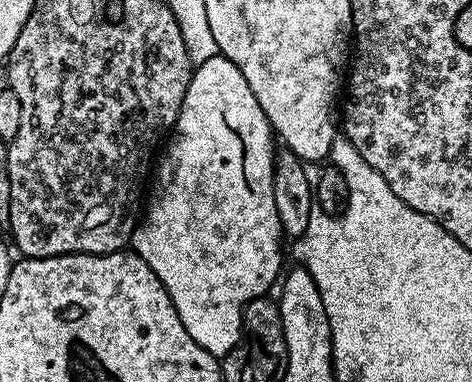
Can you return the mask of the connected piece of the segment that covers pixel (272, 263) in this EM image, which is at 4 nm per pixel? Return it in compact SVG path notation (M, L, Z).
M220 53L211 57L211 61L203 61L194 66L193 76L187 85L187 93L183 97L183 105L177 118L175 131L176 134L172 136L173 144L166 149L161 164L158 167L156 164L155 167L157 196L150 203L148 200L143 222L133 232L131 247L139 257L143 257L143 261L147 261L147 265L151 265L155 277L159 277L159 281L167 289L167 293L179 313L179 321L183 321L187 333L191 333L191 337L207 353L211 353L215 357L223 357L241 339L241 317L246 305L253 299L262 298L268 292L265 290L273 282L275 282L274 284L278 282L283 271L283 266L281 267L283 232L273 196L273 169L275 166L273 143L275 144L275 136L263 109L259 109L259 101L255 101L255 93L251 93L251 85L247 85L247 77L243 77L243 73L239 73L237 66Z

